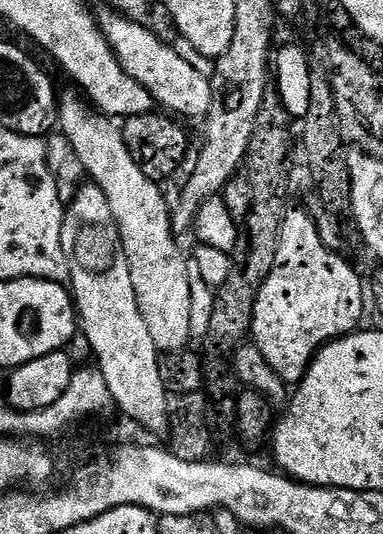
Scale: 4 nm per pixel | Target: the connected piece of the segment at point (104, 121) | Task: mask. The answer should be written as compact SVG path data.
M76 96L59 97L59 131L70 138L70 146L74 146L78 153L87 179L106 194L106 202L110 202L110 210L114 210L114 222L118 222L118 230L122 234L126 262L130 262L134 298L138 298L138 310L142 314L142 322L146 322L146 330L150 330L150 338L154 338L154 346L160 352L181 351L187 345L184 343L193 339L190 277L188 260L180 253L176 245L177 233L172 230L170 200L168 204L160 189L163 187L157 181L146 178L146 174L138 170L138 162L134 162L126 150L123 131L117 125L115 128L109 117Z

